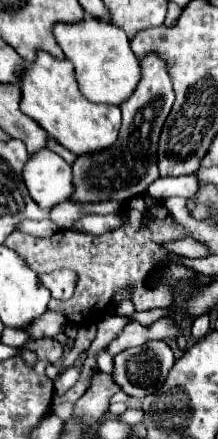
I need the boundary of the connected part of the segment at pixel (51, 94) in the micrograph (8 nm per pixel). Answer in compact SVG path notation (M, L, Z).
M38 52L36 62L30 64L22 74L20 88L20 108L32 120L36 120L48 132L48 136L52 136L76 156L106 150L116 142L120 130L120 108L112 108L106 104L96 106L86 100L78 90L74 66L68 60L56 60L50 54Z

